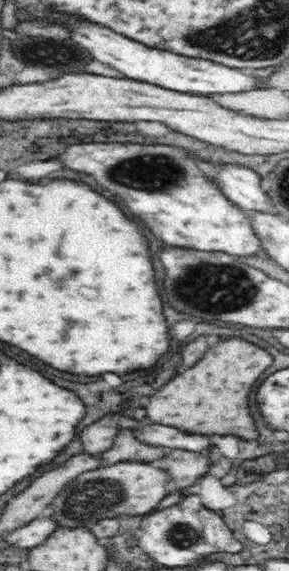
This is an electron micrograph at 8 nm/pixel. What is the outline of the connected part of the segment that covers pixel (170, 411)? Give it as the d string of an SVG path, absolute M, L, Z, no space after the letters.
M227 338L211 346L203 360L169 380L147 406L147 416L165 426L175 426L189 434L237 434L245 440L258 438L257 426L249 410L249 394L257 378L273 364L273 356L243 338Z

